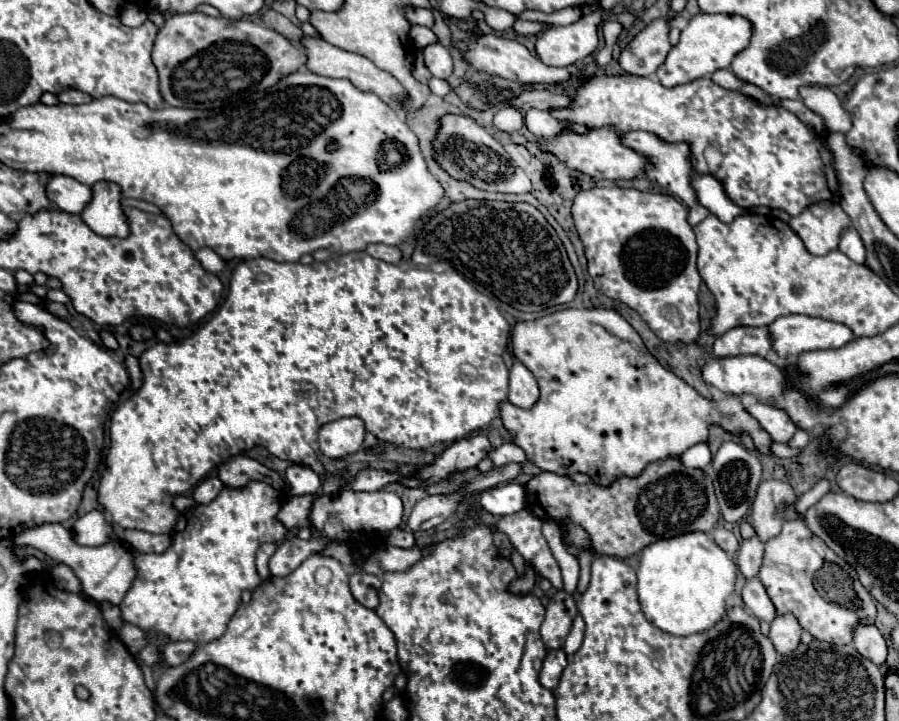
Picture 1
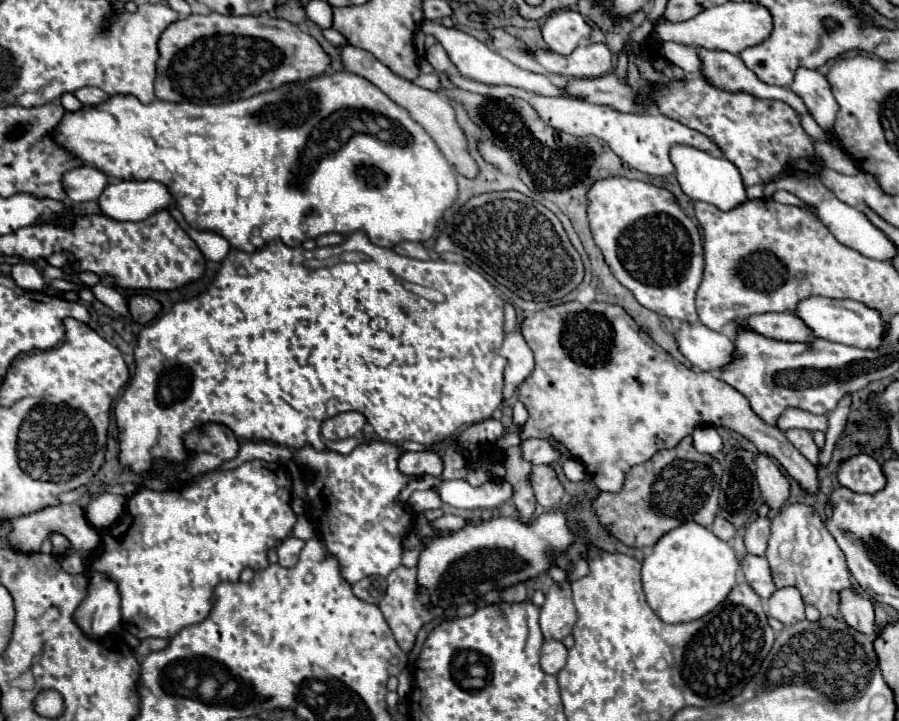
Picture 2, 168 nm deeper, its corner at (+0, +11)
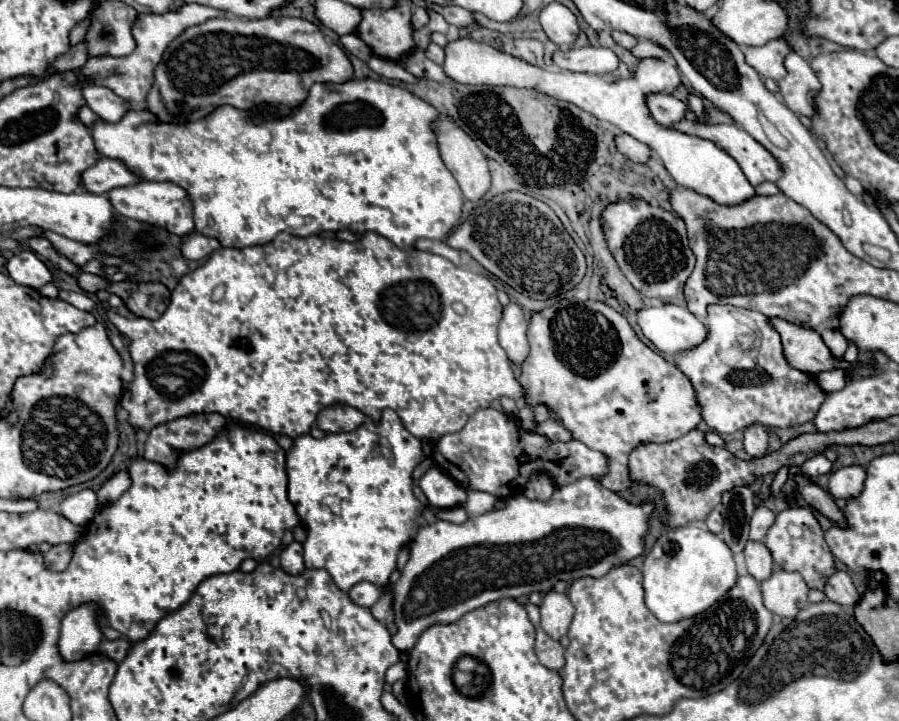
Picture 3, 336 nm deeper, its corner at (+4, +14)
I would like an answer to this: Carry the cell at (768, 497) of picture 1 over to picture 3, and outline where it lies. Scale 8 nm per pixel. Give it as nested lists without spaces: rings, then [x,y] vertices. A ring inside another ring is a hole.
[[[753,424],[745,430],[743,444],[745,444],[745,452],[751,458],[763,458],[767,454],[767,442],[769,442],[769,434],[765,426]]]

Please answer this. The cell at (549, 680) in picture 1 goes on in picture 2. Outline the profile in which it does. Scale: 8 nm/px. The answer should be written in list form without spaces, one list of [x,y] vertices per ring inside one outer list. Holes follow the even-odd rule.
[[[545,641],[541,647],[541,669],[549,675],[557,675],[567,663],[567,649],[561,641]]]

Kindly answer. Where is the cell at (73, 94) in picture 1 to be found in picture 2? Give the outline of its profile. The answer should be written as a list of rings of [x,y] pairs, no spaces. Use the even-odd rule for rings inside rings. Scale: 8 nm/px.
[[[83,87],[83,89],[77,89],[73,93],[83,105],[99,105],[99,103],[105,103],[109,99],[109,95],[97,87]]]

